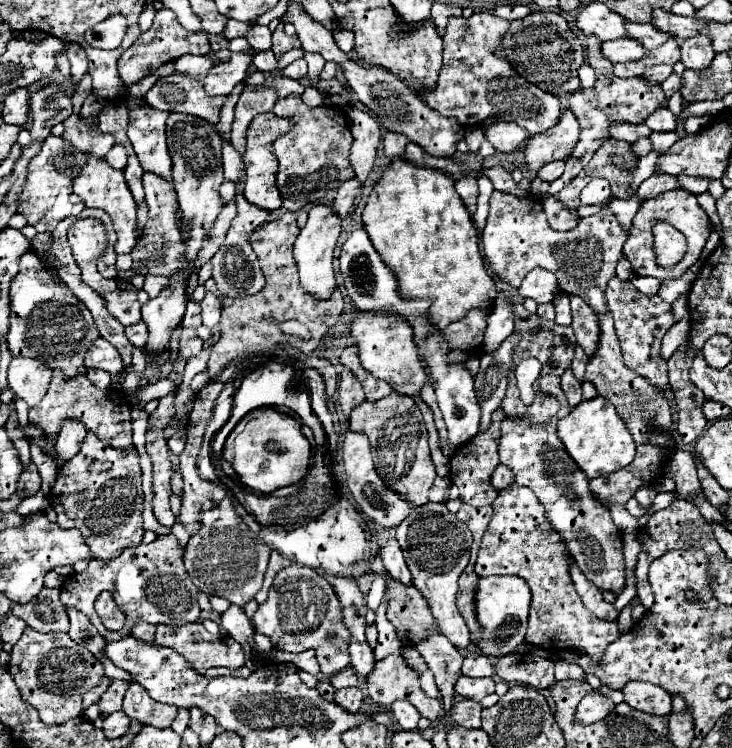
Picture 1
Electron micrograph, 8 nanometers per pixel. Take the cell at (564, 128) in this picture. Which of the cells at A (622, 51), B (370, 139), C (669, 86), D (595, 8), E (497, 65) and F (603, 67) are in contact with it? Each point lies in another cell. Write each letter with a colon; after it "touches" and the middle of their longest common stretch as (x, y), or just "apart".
A: apart
B: apart
C: apart
D: apart
E: touches (550, 127)
F: touches (579, 130)

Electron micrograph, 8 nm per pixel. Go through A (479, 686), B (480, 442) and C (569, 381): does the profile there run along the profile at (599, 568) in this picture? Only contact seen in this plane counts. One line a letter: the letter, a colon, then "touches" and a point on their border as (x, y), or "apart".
A: apart
B: touches (499, 444)
C: touches (566, 398)

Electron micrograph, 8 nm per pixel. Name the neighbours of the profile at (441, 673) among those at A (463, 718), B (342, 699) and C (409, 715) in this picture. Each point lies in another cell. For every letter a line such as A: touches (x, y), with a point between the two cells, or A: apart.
A: touches (453, 707)
B: apart
C: apart

